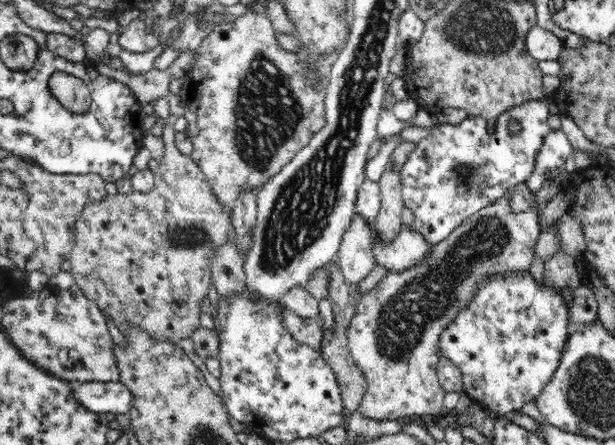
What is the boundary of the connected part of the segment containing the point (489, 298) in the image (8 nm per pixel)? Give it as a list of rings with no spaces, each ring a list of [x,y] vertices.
[[[513,274],[509,278],[489,278],[483,282],[465,312],[451,323],[440,336],[440,351],[455,366],[461,368],[464,392],[479,404],[497,415],[511,410],[520,410],[525,402],[533,402],[539,392],[546,388],[559,366],[561,350],[571,332],[568,305],[563,302],[559,291],[547,286],[537,286],[531,274]]]

